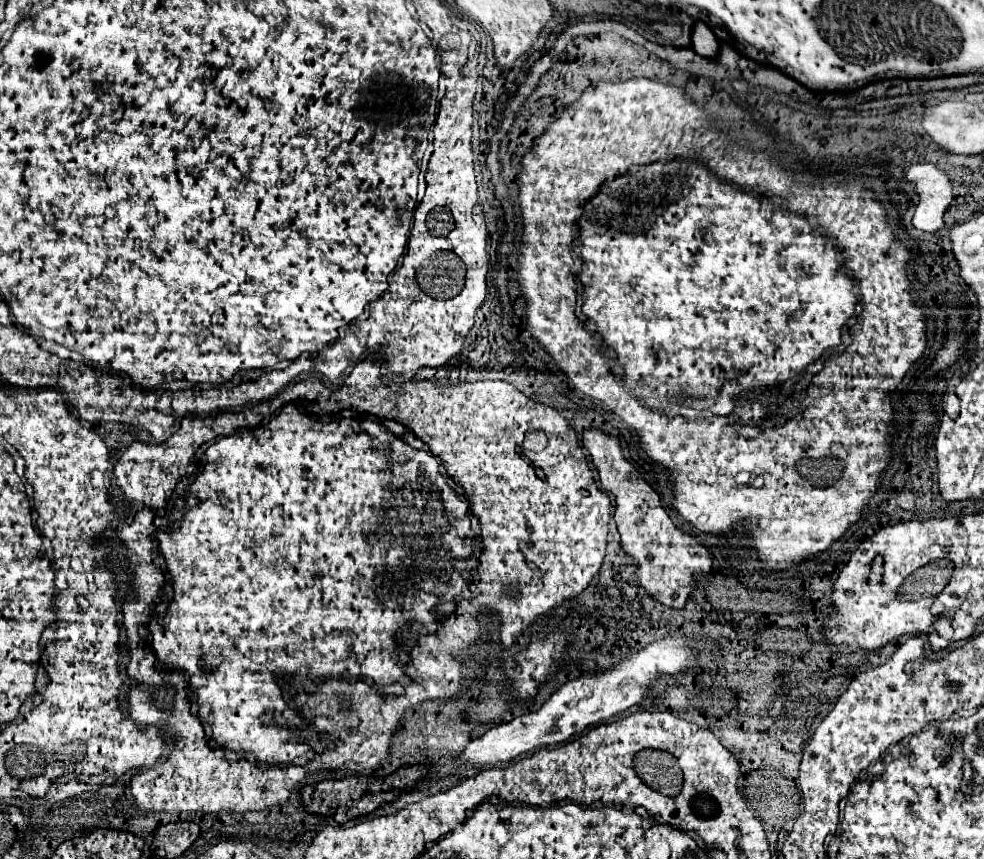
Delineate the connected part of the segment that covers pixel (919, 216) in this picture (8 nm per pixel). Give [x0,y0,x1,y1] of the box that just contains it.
[905,163,953,233]

